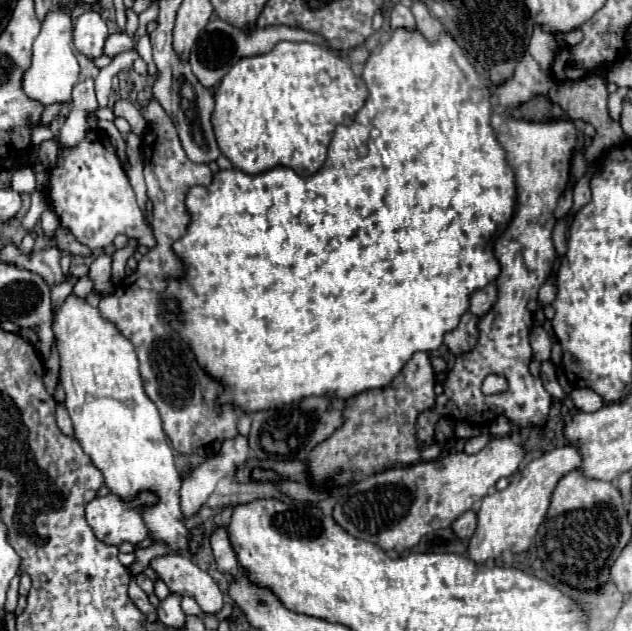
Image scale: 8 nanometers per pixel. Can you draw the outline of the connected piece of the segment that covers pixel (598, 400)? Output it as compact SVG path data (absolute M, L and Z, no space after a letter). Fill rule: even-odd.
M575 388L571 392L571 398L573 398L573 404L581 412L595 412L603 404L603 398L595 390L591 390L591 388Z

